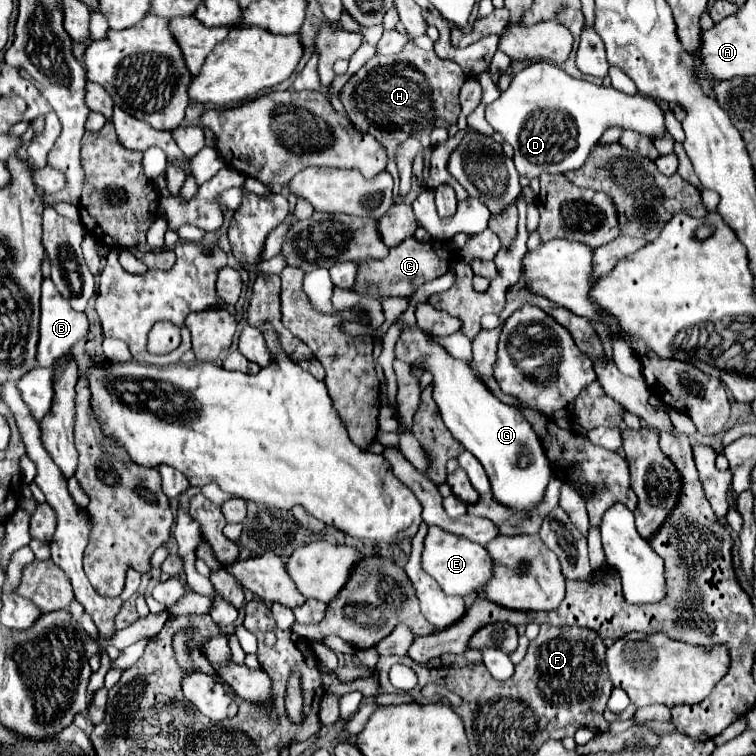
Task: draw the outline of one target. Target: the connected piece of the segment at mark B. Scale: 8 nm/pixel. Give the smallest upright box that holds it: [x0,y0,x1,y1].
[37,277,89,367]

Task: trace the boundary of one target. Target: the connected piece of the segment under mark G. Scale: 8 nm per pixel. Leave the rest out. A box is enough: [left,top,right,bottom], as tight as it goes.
[395,323,551,511]

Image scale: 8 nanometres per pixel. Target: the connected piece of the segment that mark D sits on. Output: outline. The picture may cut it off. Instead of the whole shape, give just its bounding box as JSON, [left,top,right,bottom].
[485,61,667,179]

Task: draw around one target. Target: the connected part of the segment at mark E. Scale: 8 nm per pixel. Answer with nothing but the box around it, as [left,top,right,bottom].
[421,525,493,597]

